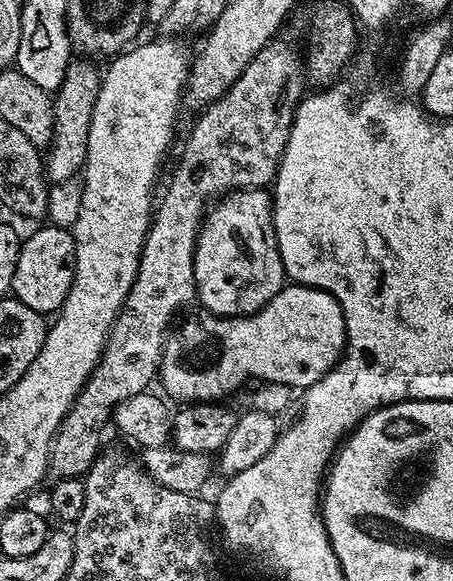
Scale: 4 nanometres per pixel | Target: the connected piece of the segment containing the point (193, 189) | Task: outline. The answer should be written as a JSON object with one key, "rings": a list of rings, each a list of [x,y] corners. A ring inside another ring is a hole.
{"rings":[[[275,39],[265,45],[254,56],[252,63],[244,67],[242,74],[228,87],[228,91],[211,105],[205,106],[202,113],[194,121],[190,134],[186,137],[186,146],[178,157],[178,166],[156,201],[150,219],[150,230],[146,233],[146,241],[142,245],[142,254],[138,260],[138,270],[134,276],[132,287],[128,291],[128,299],[124,299],[118,318],[110,327],[106,336],[106,345],[102,348],[102,359],[90,373],[78,397],[71,403],[70,410],[64,415],[62,425],[54,436],[50,447],[50,463],[48,473],[51,478],[81,478],[92,467],[103,444],[101,429],[106,421],[111,420],[114,408],[130,396],[140,395],[151,388],[150,380],[158,377],[158,364],[162,361],[162,345],[175,320],[177,309],[185,310],[189,301],[195,300],[194,291],[194,252],[198,242],[198,228],[202,226],[204,214],[212,199],[217,199],[236,189],[260,189],[269,186],[278,173],[278,164],[284,155],[284,147],[288,143],[290,128],[294,122],[294,110],[304,96],[302,84],[307,84],[304,74],[304,61],[286,41]]]}

